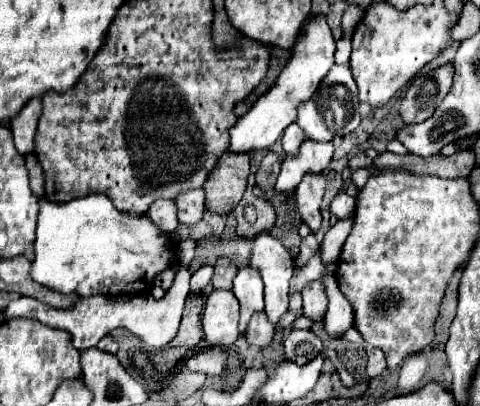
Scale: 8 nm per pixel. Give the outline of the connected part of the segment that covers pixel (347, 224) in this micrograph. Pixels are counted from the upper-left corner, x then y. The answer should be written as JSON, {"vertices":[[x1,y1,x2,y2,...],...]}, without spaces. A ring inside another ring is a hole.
{"vertices":[[354,213,348,219,338,219,336,225,326,233,324,243,322,243,322,253,324,253,326,261,338,259,338,255,342,251,342,245,346,241,350,229,352,229,352,223,354,223]]}

